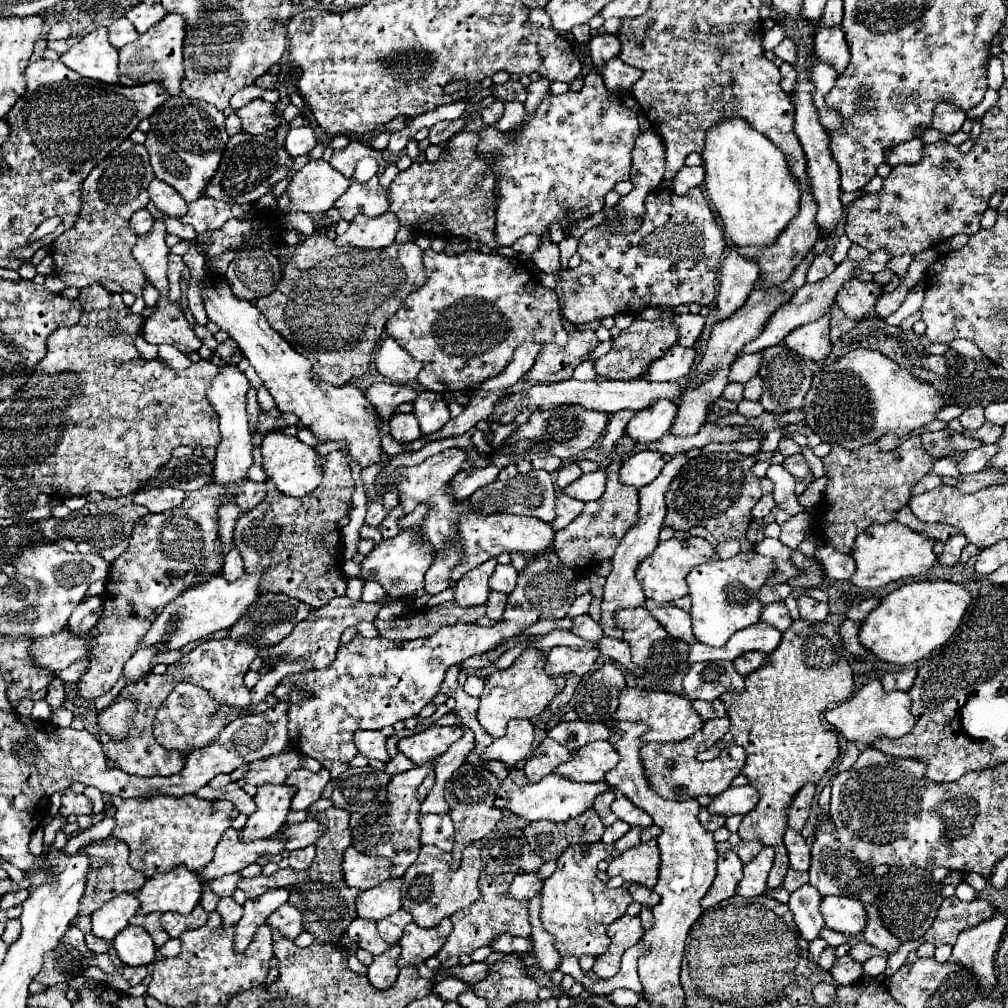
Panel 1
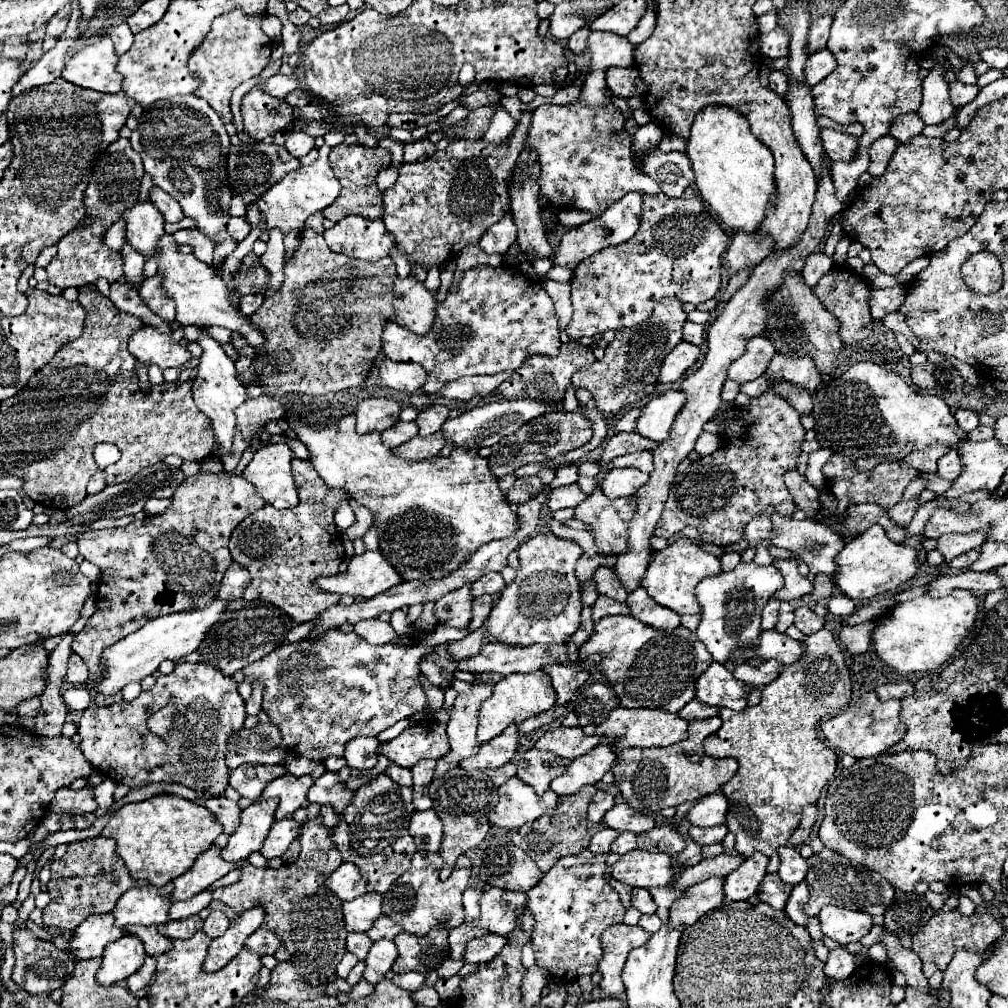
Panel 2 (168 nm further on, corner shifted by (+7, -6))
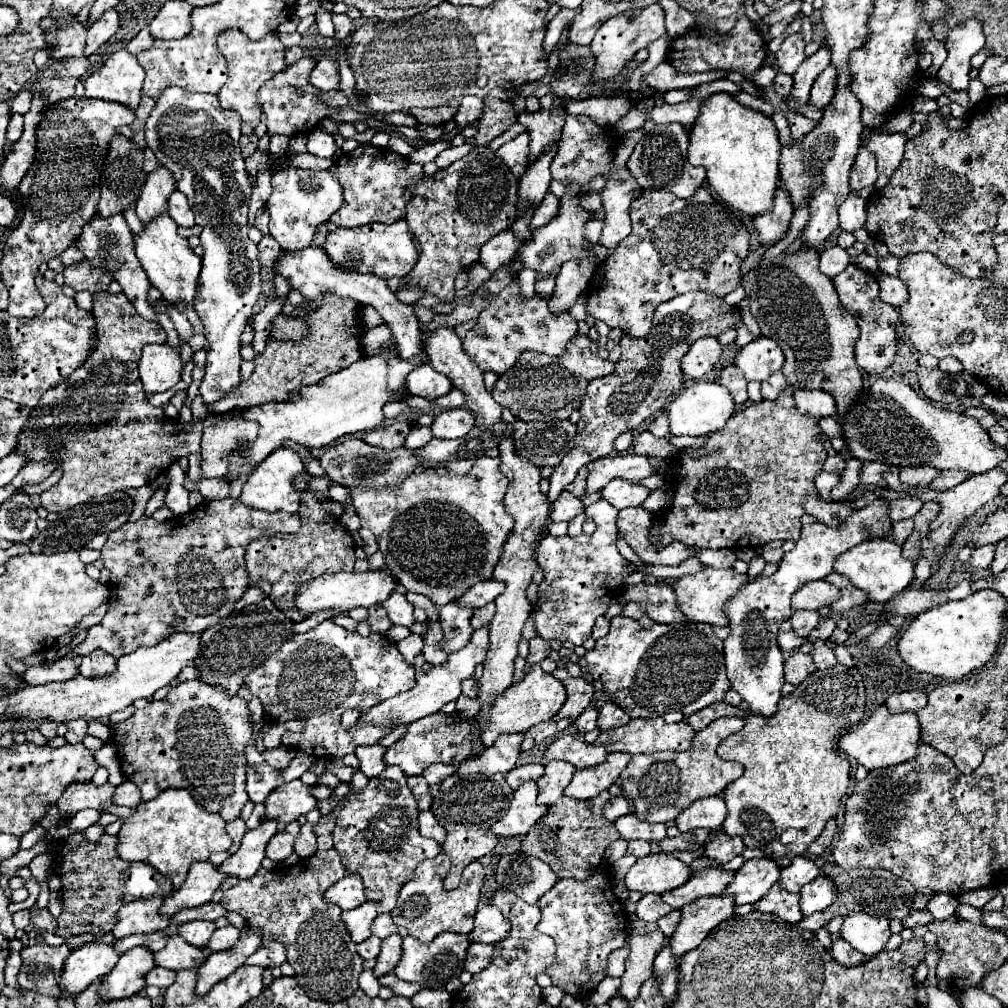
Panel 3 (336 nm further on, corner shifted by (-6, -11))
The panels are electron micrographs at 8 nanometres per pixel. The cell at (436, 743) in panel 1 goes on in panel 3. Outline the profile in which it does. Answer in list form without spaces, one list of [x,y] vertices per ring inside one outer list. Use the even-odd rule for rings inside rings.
[[[438,712],[426,716],[418,722],[408,724],[406,736],[402,736],[398,742],[394,742],[390,748],[386,748],[384,762],[392,764],[392,766],[400,766],[406,776],[418,776],[430,764],[442,762],[442,764],[458,766],[468,756],[472,756],[472,726],[470,726],[470,722],[461,720],[458,714]]]

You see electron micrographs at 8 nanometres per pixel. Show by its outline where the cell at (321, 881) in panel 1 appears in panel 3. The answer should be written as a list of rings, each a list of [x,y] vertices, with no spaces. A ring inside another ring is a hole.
[[[318,850],[294,866],[278,866],[274,870],[260,868],[254,878],[240,880],[234,888],[226,890],[220,900],[226,910],[244,916],[248,928],[262,934],[262,944],[266,938],[280,942],[286,948],[288,964],[296,970],[300,988],[308,998],[322,1002],[342,1002],[350,998],[358,990],[358,976],[364,962],[340,922],[342,910],[324,902],[324,892],[340,878],[344,878],[344,866],[338,852]]]

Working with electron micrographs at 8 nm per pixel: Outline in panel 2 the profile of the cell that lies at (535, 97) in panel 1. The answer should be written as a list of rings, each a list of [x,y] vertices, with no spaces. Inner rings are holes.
[[[523,111],[511,137],[499,145],[485,143],[483,139],[455,139],[445,151],[437,151],[423,161],[399,165],[397,181],[383,193],[383,223],[387,231],[395,235],[397,245],[405,251],[411,265],[421,263],[425,267],[439,265],[443,261],[455,259],[463,247],[477,245],[483,233],[503,217],[509,209],[509,181],[517,163],[523,143],[531,127],[533,111]]]

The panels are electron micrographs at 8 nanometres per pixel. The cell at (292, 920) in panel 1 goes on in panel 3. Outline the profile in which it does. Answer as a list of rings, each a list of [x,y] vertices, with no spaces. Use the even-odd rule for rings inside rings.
[[[266,942],[262,948],[258,948],[246,960],[246,964],[254,964],[254,966],[262,966],[262,968],[274,968],[274,966],[280,966],[284,960],[286,960],[284,946],[280,946],[276,942]]]

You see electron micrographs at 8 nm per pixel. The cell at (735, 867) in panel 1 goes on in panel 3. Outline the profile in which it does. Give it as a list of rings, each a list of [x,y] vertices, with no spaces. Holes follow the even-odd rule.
[[[728,896],[700,898],[682,908],[682,922],[670,936],[670,950],[674,958],[698,948],[702,940],[724,920],[732,918],[734,902]]]

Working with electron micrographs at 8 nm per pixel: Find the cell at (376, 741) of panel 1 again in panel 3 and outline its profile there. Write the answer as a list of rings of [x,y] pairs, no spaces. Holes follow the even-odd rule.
[[[374,744],[374,746],[360,746],[354,752],[360,760],[360,772],[368,778],[376,778],[378,774],[384,772],[386,764],[384,764],[384,748]]]

